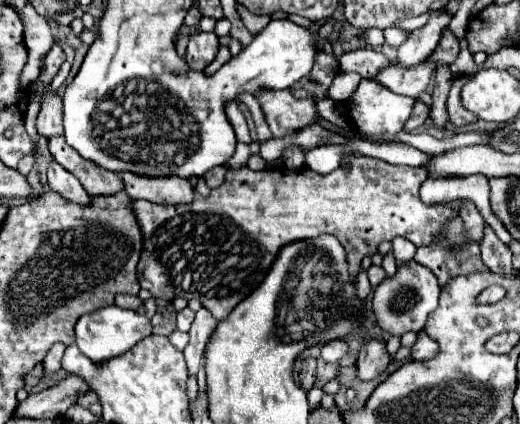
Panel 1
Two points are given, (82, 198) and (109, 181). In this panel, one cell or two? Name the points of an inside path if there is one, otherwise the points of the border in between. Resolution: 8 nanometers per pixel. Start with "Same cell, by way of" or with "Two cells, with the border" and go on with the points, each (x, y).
Two cells, with the border (52, 157), (80, 181), (80, 184), (82, 184), (84, 190), (89, 195)

